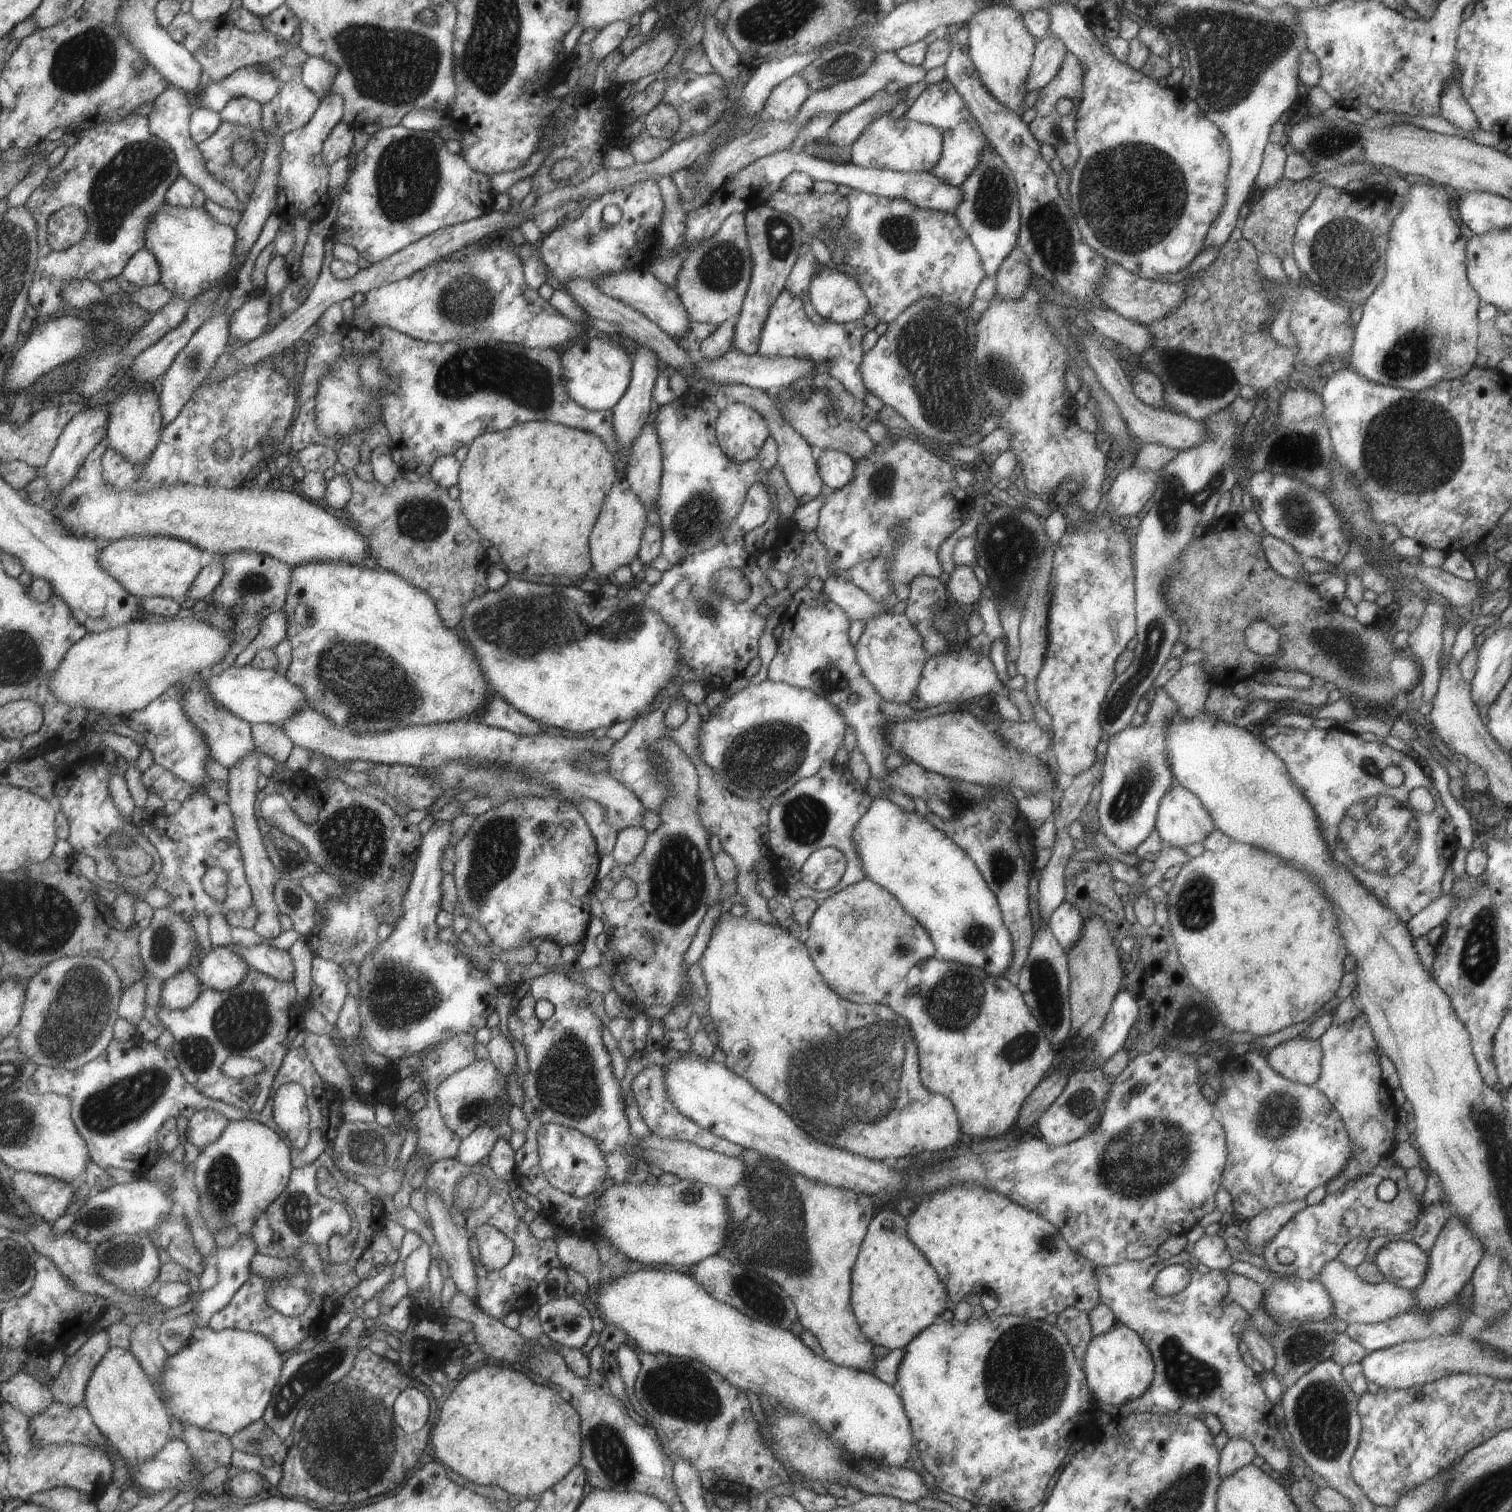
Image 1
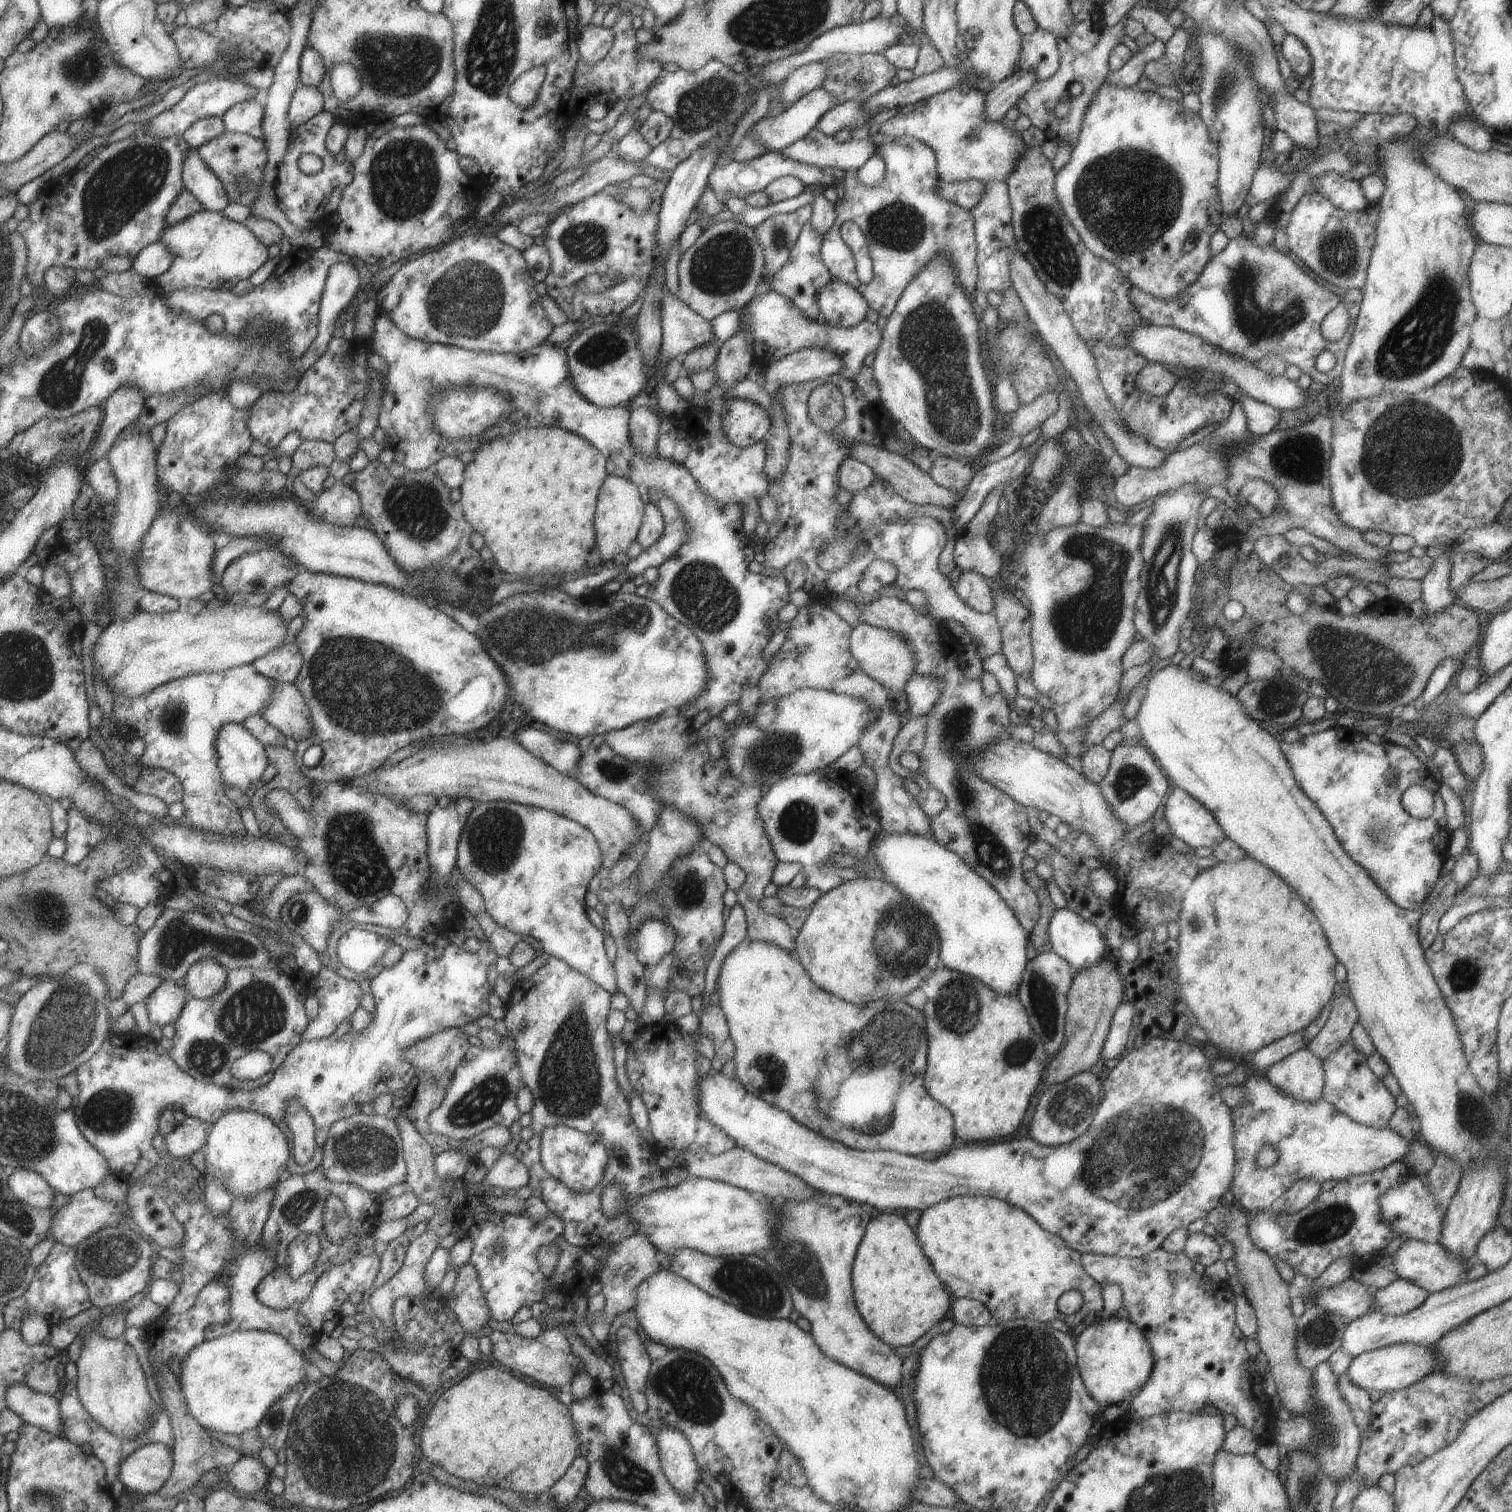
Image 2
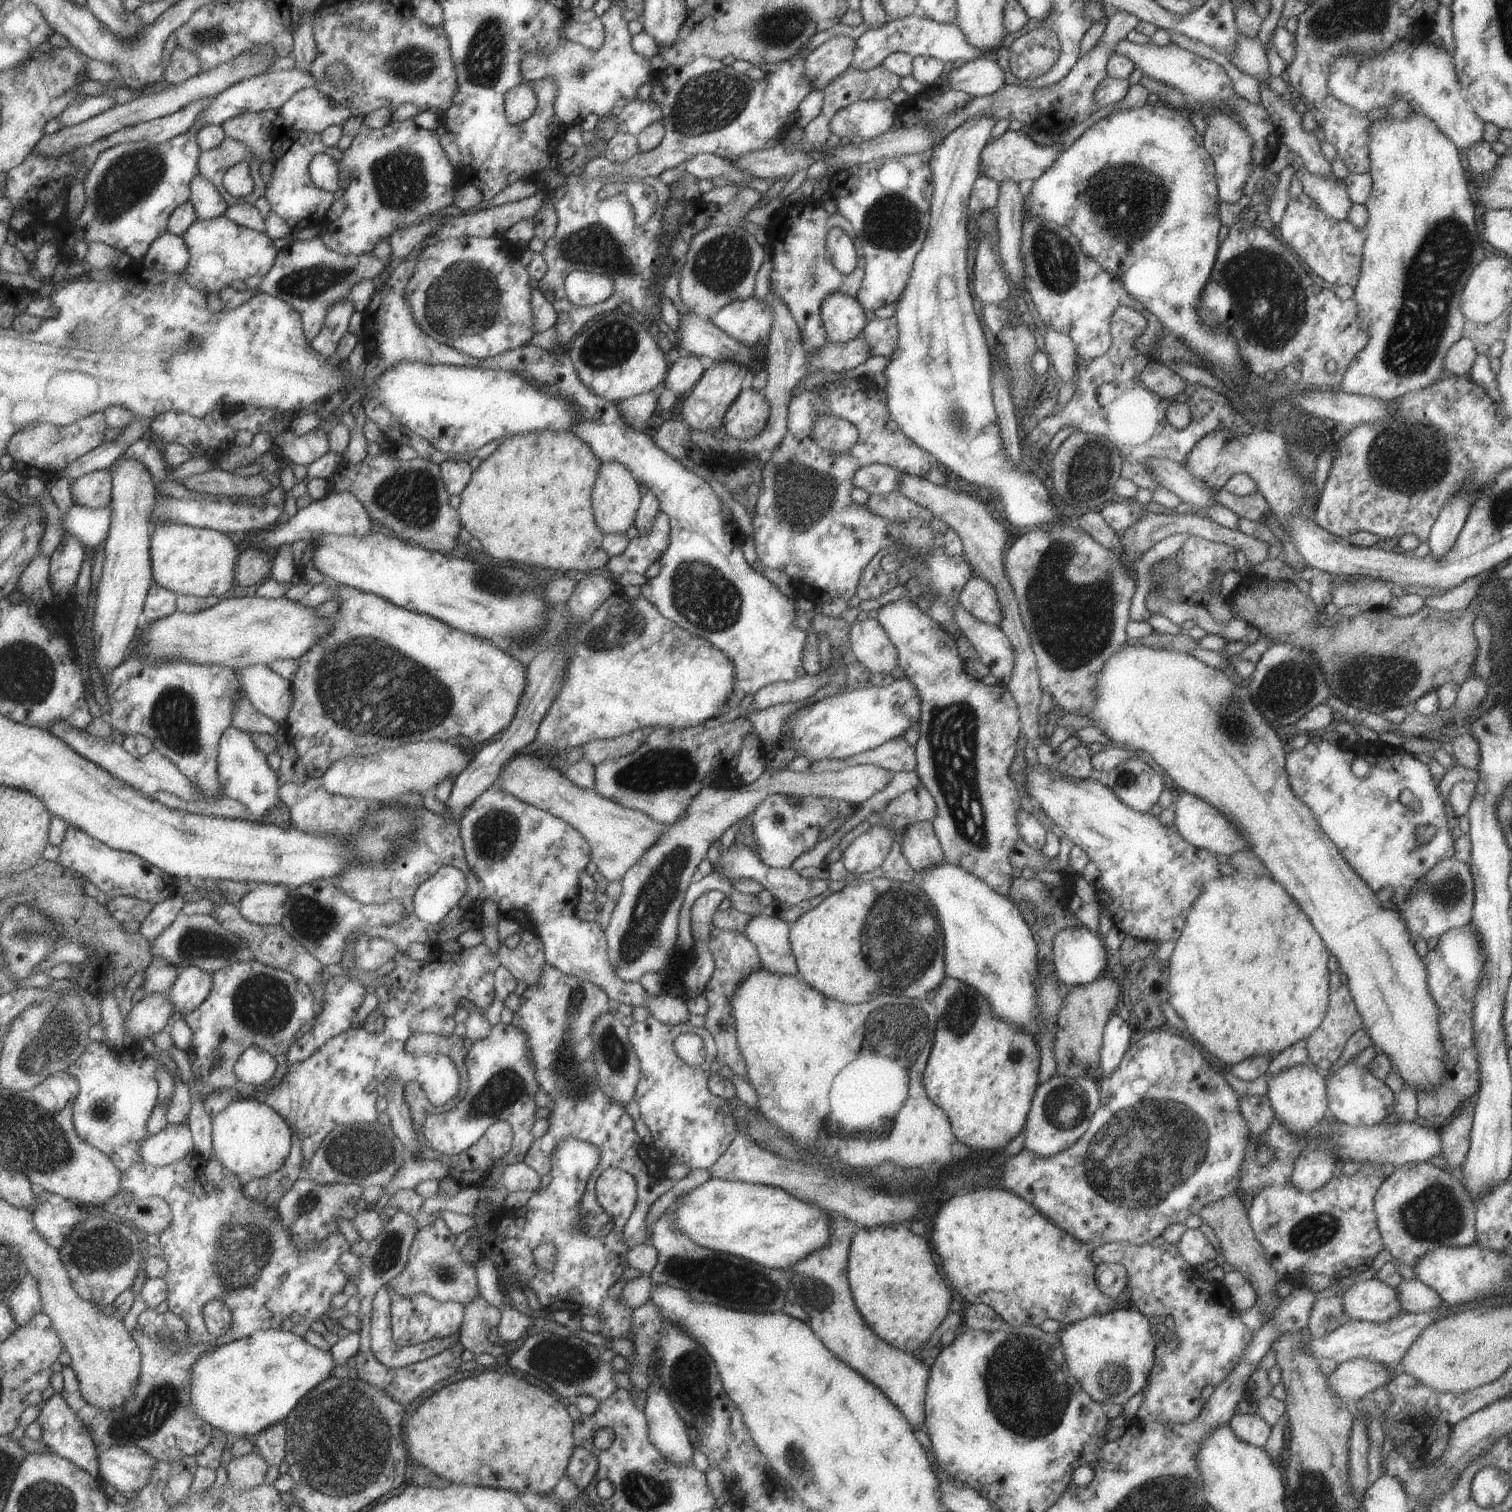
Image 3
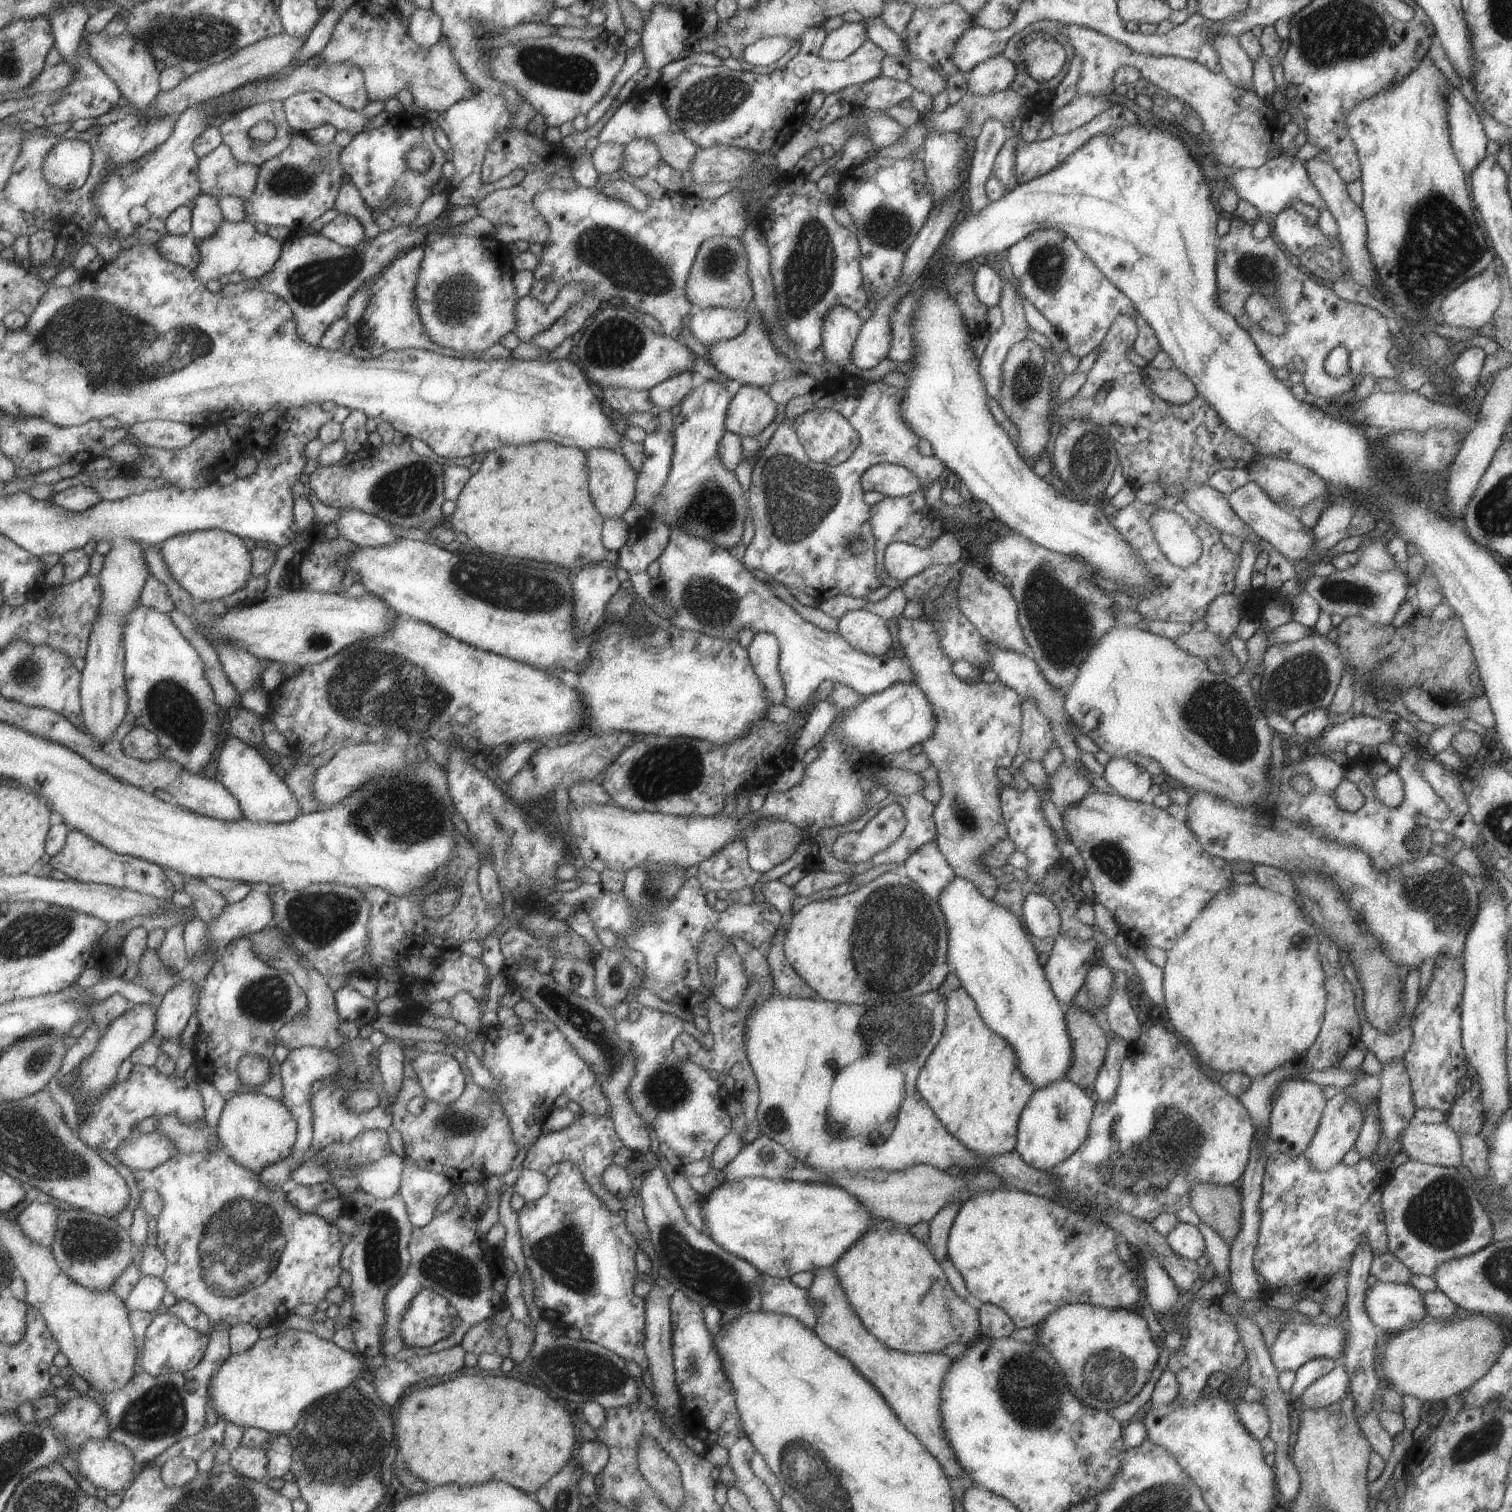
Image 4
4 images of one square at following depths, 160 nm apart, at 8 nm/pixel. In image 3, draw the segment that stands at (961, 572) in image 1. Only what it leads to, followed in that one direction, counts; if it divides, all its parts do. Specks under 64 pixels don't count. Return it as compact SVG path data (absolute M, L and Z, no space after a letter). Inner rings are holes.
M971 574L960 590L958 602L977 620L998 626L1000 606L994 588L986 580Z

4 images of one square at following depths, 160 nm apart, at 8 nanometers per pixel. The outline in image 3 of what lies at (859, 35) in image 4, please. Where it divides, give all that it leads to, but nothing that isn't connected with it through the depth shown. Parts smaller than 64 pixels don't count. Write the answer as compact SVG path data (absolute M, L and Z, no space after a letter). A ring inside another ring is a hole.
M847 31L845 35L835 35L806 55L804 75L813 89L824 89L852 64L856 44Z

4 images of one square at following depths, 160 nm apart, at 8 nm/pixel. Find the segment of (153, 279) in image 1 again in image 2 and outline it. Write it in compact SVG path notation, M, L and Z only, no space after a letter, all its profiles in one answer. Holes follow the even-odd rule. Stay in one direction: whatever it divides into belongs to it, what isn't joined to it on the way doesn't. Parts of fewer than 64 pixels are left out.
M160 241L148 244L143 247L135 256L133 270L142 277L152 281L169 268L171 255Z

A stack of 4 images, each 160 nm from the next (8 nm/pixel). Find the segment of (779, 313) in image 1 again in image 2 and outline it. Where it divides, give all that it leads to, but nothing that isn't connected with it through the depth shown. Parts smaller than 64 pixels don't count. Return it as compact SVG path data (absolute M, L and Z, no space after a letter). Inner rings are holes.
M771 290L753 295L743 309L721 313L712 318L709 324L719 344L727 340L743 325L747 325L752 334L753 360L751 360L751 365L762 368L770 361L781 359L782 356L799 349L830 348L842 360L843 369L839 369L837 373L845 380L853 382L859 368L863 366L863 358L869 353L874 353L882 335L882 330L877 328L875 323L871 324L864 319L855 326L847 328L829 325L821 319L813 321L807 318L800 308L796 308L786 296Z

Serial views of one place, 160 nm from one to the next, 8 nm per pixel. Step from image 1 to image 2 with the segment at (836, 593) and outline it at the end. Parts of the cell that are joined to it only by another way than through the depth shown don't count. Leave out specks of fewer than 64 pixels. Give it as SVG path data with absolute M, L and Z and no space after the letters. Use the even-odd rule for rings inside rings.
M849 597L836 598L837 604L843 605L845 602L852 602L859 611L858 622L868 625L885 628L900 634L911 647L915 657L915 670L922 675L935 675L938 681L944 684L940 697L934 702L934 707L928 712L928 721L924 734L925 743L920 753L919 774L925 778L929 786L937 789L943 796L946 796L946 807L939 814L928 817L929 828L932 838L944 844L947 849L960 856L965 864L968 864L983 880L986 880L1003 899L1003 902L1014 912L1015 918L1019 921L1021 928L1029 934L1034 924L1038 921L1040 906L1035 891L1024 879L1021 860L1026 855L1027 845L1032 841L1033 835L1029 832L1027 817L1030 809L1021 806L1010 796L1001 792L987 781L981 780L972 769L971 761L973 756L969 754L982 751L989 743L998 741L1003 734L1006 734L1006 726L1009 723L1007 715L1006 700L1001 692L994 696L987 697L981 691L981 683L978 679L967 680L960 671L957 656L959 650L951 648L949 644L943 644L941 634L937 629L939 622L929 615L917 614L909 603L899 600L896 597L874 597L867 604L856 603Z

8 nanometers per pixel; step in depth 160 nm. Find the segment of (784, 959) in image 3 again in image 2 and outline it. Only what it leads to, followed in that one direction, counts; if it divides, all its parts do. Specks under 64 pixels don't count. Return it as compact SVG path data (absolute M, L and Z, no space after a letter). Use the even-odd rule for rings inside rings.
M677 715L638 720L625 728L609 731L604 736L604 742L616 755L644 767L648 777L646 791L663 808L671 807L696 821L705 842L716 844L727 861L734 862L744 870L744 881L737 889L736 902L745 913L747 939L776 944L784 951L795 954L794 940L798 932L782 918L766 913L760 907L764 888L770 883L771 871L778 861L757 812L761 792L756 786L747 786L732 777L723 757L710 758L706 741L701 739L690 743L688 735L693 729L690 719L682 719ZM719 811L729 815L727 828L720 828L713 823L713 815Z

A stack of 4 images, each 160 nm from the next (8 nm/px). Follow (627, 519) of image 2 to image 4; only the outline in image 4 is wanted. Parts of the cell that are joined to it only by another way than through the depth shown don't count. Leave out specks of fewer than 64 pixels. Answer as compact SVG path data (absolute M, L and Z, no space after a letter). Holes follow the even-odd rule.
M590 448L586 450L587 457L587 482L588 491L594 504L603 520L621 519L621 515L634 500L636 489L636 472L623 455L604 448Z

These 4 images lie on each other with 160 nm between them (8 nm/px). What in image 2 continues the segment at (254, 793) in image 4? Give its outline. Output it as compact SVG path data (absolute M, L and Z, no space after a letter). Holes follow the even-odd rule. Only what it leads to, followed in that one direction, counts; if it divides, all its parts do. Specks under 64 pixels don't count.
M228 722L222 724L217 730L215 750L216 763L223 784L228 788L251 794L254 784L260 780L263 770L269 763L264 746L241 723Z

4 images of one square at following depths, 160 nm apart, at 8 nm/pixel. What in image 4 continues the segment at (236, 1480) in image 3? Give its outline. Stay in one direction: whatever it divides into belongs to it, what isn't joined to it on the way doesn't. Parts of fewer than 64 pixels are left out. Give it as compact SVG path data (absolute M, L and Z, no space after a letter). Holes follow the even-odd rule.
M239 1445L230 1452L229 1466L235 1472L254 1481L265 1480L268 1460L264 1448L249 1448Z

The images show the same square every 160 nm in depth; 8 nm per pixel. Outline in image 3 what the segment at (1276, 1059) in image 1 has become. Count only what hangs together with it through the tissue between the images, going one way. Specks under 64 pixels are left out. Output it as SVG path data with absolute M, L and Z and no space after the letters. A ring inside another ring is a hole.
M1311 1063L1308 1065L1296 1064L1289 1068L1279 1069L1276 1073L1269 1075L1265 1095L1269 1099L1274 1116L1294 1135L1306 1133L1320 1118L1325 1118L1328 1114L1323 1074L1319 1074Z

